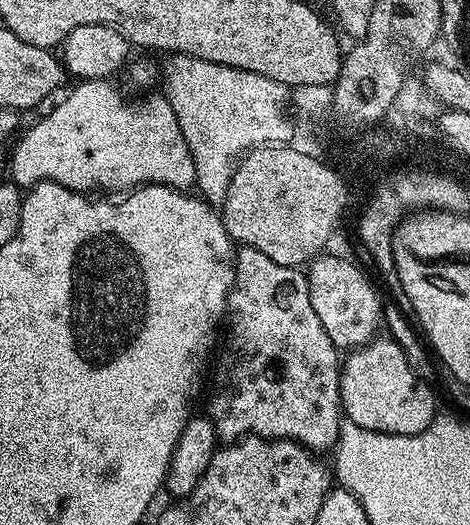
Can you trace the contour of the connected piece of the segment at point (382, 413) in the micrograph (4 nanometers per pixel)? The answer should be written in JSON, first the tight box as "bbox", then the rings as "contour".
{"bbox":[339,338,437,436],"contour":[[[382,338],[346,353],[339,374],[339,403],[342,415],[350,423],[394,436],[421,434],[437,418],[430,386],[415,377],[402,346],[395,340]]]}

